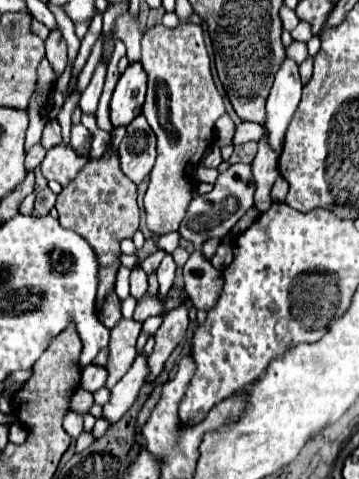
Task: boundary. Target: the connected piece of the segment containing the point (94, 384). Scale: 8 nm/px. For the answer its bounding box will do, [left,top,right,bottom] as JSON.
[81,363,107,393]

